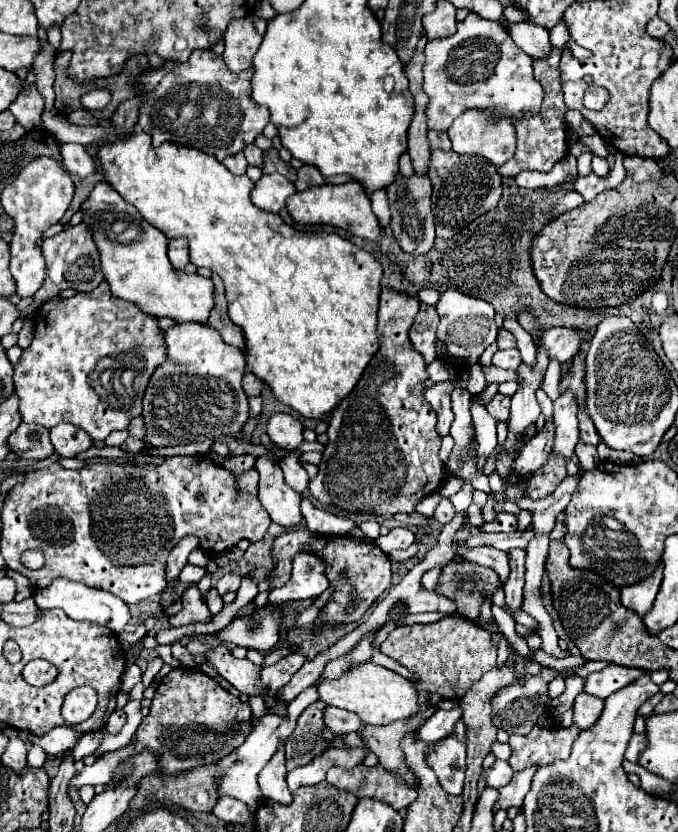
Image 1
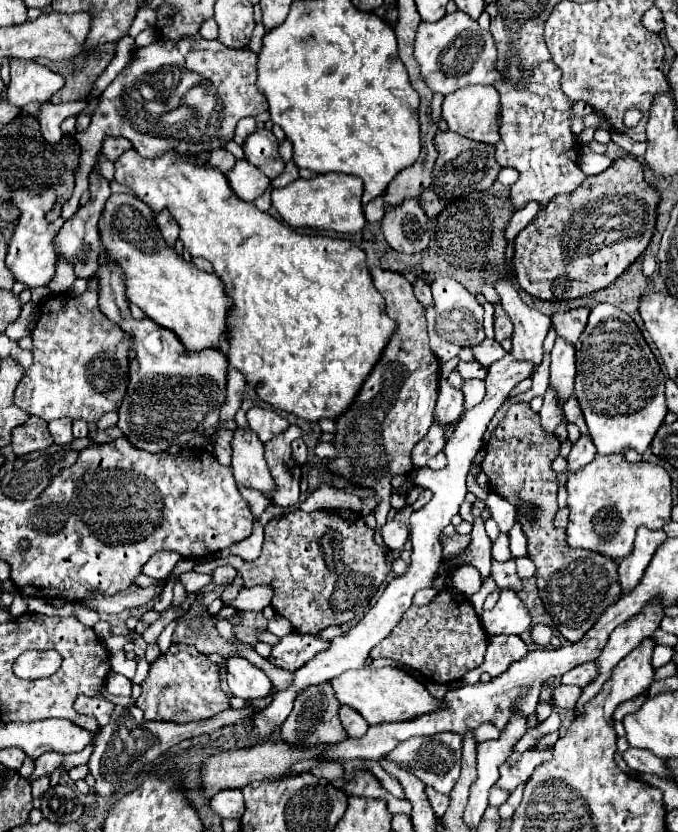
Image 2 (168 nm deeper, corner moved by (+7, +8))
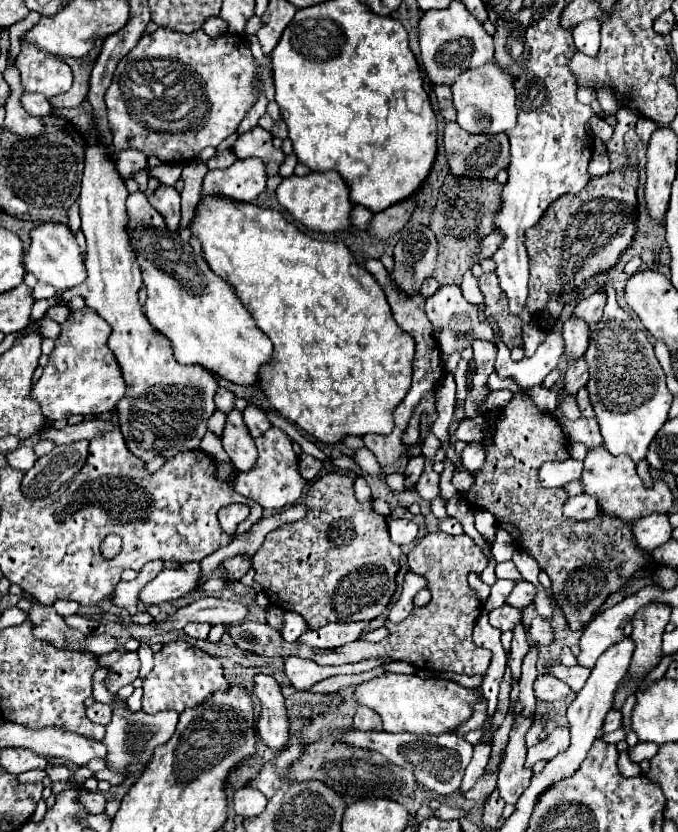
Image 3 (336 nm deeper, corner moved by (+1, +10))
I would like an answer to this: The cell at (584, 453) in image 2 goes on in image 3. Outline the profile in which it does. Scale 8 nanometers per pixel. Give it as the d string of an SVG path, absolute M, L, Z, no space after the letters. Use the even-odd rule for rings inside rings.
M580 417L576 421L568 421L568 423L564 423L564 431L570 441L584 443L586 447L596 447L602 443L602 435L600 435L596 419Z

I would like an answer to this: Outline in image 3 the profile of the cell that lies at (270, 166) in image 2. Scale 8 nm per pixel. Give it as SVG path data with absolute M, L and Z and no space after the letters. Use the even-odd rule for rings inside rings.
M254 127L254 129L238 135L232 149L238 159L248 159L248 157L262 159L268 175L278 175L278 167L284 161L282 149L276 149L272 145L272 133L268 133L262 127Z

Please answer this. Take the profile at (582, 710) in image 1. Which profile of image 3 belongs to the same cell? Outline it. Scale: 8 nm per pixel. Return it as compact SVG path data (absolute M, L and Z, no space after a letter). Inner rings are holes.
M548 673L538 675L534 681L534 697L538 701L546 701L546 703L560 701L560 699L566 699L568 693L570 693L568 685L564 685L560 679L556 679Z

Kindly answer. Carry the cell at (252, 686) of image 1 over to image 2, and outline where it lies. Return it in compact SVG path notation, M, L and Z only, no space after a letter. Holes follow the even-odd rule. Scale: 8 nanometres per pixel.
M244 657L228 659L228 687L232 695L242 699L260 699L270 693L270 679L262 669L246 661Z

